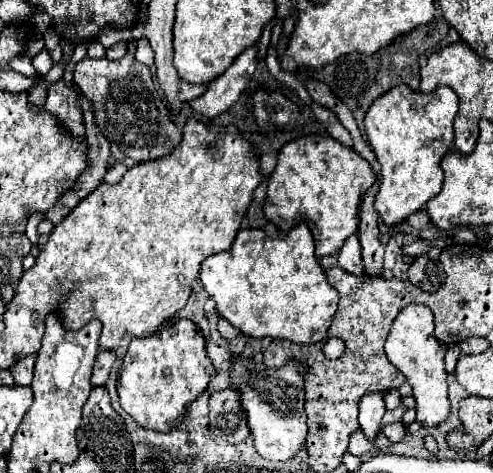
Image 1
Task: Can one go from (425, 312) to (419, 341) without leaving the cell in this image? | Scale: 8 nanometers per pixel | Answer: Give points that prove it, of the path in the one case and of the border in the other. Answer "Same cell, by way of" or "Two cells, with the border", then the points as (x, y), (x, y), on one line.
Same cell, by way of (417, 327)

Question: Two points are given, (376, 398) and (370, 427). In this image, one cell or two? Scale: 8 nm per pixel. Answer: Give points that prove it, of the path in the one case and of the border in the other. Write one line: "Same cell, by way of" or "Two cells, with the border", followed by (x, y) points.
Same cell, by way of (367, 422)

